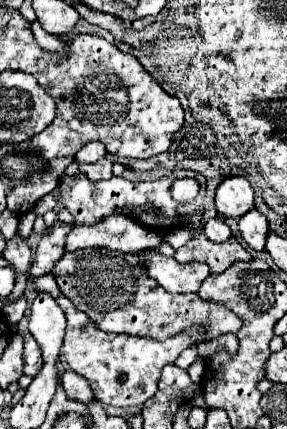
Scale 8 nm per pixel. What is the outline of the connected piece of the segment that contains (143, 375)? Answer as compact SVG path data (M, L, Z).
M60 295L56 299L56 303L62 307L62 311L68 319L64 345L60 349L62 367L66 371L74 371L74 373L82 375L90 383L96 401L110 403L116 407L130 407L130 405L140 407L146 399L150 399L158 391L162 367L168 363L174 363L184 349L202 341L208 333L208 329L204 325L192 325L190 329L176 333L166 341L104 333L88 319L86 313L78 311L70 303L70 299L66 299L64 295Z

